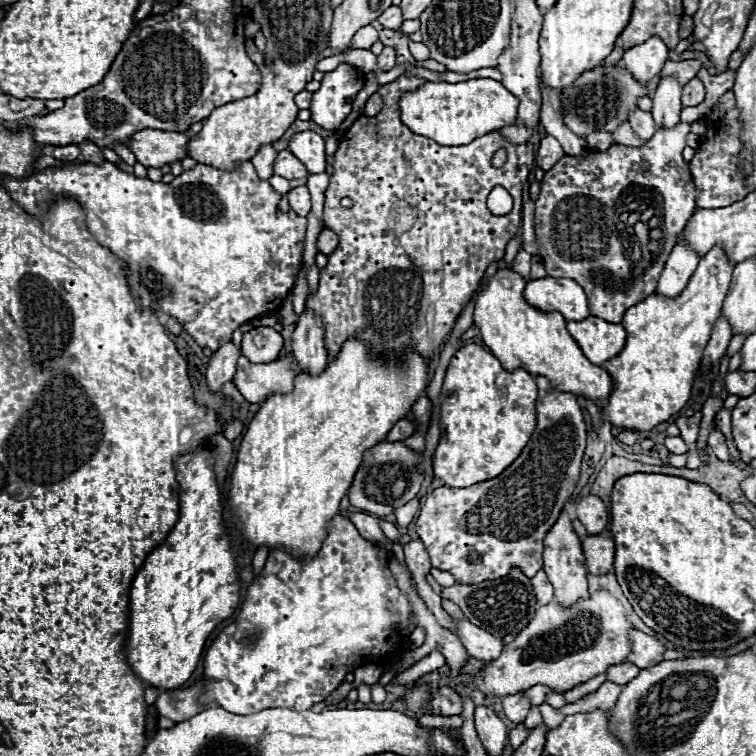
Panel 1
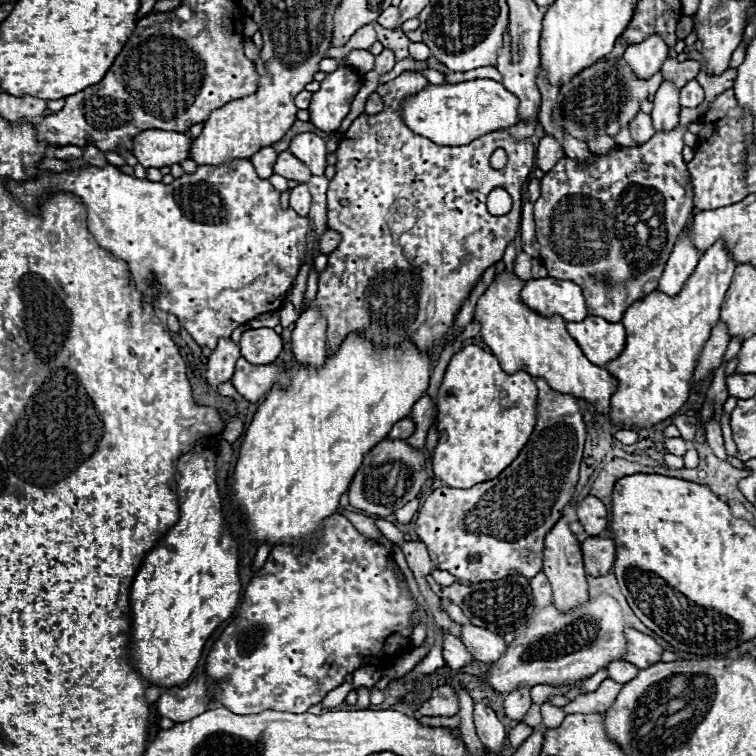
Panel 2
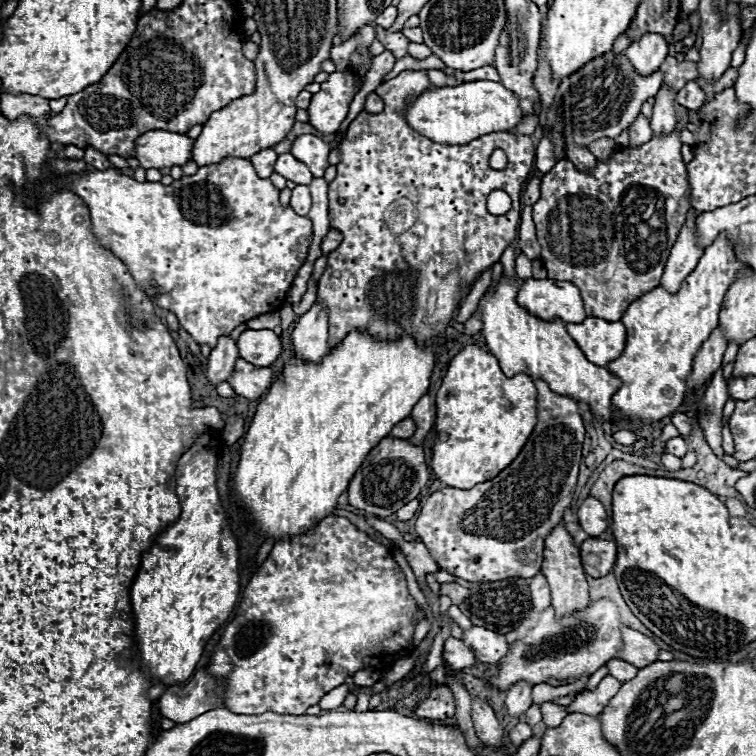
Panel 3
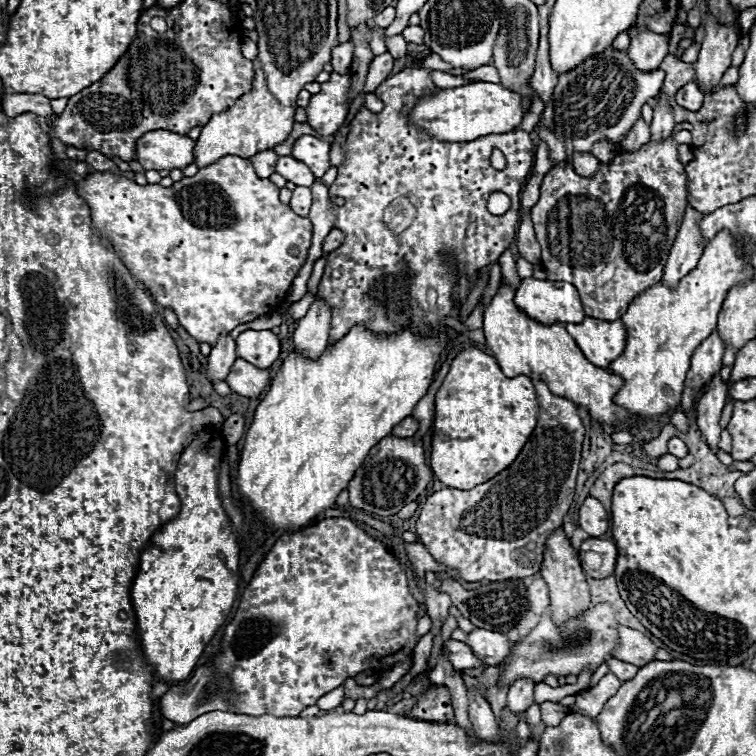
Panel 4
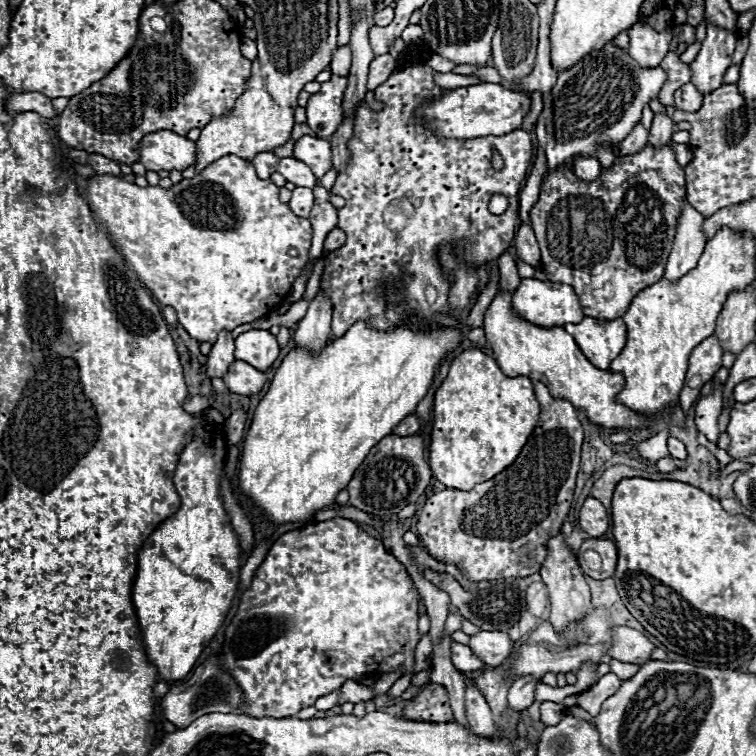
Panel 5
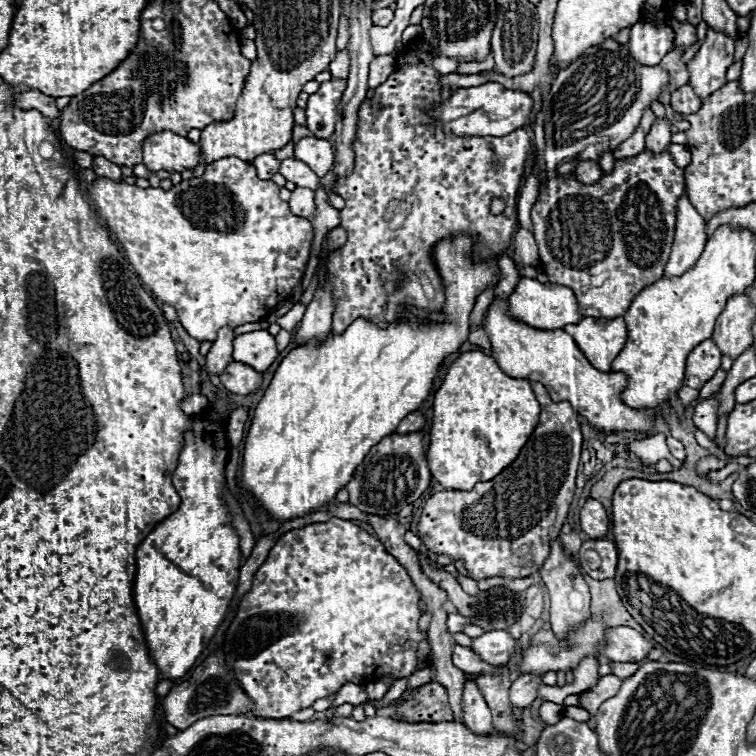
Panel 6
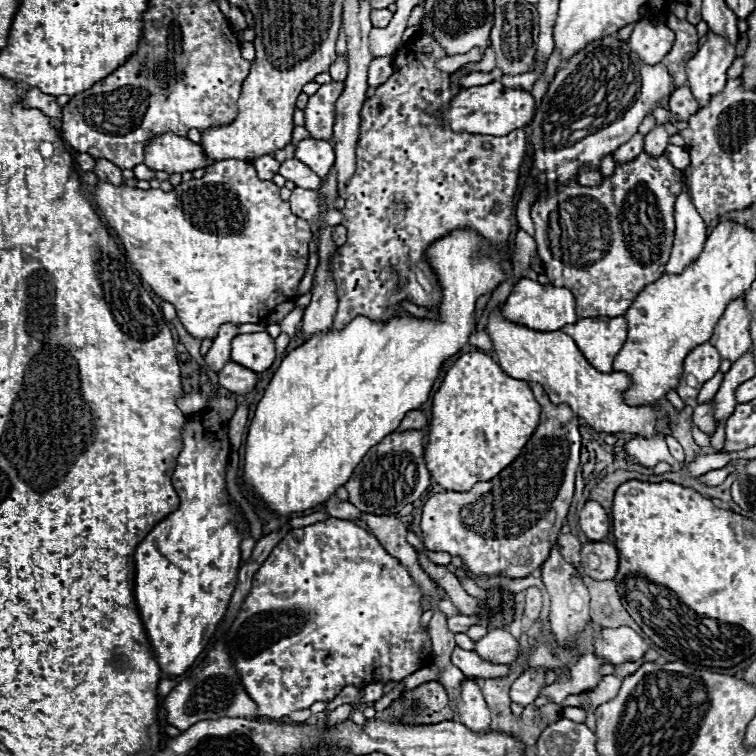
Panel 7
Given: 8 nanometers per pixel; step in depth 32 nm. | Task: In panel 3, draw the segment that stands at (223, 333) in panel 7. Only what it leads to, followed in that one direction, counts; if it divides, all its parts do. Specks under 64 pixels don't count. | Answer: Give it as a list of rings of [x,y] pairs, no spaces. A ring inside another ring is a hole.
[[[220,336],[216,348],[212,348],[212,354],[208,356],[208,372],[206,372],[208,380],[212,384],[228,380],[236,360],[238,360],[236,342],[230,336]]]

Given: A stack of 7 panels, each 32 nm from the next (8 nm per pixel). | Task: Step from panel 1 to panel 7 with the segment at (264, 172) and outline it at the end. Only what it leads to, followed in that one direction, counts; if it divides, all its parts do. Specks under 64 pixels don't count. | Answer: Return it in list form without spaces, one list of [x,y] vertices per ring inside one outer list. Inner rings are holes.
[[[260,156],[254,160],[254,168],[258,172],[258,178],[260,180],[272,180],[274,174],[278,174],[278,168],[280,168],[280,162],[274,160],[274,156]]]

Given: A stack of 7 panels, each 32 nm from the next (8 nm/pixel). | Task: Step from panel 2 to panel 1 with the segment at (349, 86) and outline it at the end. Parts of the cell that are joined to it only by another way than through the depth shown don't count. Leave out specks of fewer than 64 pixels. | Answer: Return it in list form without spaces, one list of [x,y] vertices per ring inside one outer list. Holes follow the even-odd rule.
[[[340,64],[334,72],[326,72],[322,78],[322,86],[320,90],[314,92],[312,102],[310,102],[310,112],[312,112],[312,122],[318,124],[324,130],[336,130],[344,118],[350,114],[352,110],[352,100],[356,96],[356,92],[360,92],[360,88],[364,86],[364,76],[348,64]]]

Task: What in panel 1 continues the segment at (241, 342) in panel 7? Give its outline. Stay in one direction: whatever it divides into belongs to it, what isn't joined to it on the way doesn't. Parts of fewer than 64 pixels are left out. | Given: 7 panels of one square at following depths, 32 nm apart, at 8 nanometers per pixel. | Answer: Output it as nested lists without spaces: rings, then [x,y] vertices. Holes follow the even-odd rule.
[[[252,328],[242,336],[242,354],[254,364],[268,364],[278,358],[282,350],[282,336],[274,328]]]

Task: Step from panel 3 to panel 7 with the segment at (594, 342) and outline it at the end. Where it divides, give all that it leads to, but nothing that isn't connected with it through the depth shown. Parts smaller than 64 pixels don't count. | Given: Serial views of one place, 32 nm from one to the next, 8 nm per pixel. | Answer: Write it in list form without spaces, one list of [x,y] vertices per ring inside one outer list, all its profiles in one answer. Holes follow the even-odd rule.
[[[582,318],[566,324],[562,332],[570,334],[586,360],[600,372],[612,372],[612,360],[626,342],[626,320],[616,318]]]

